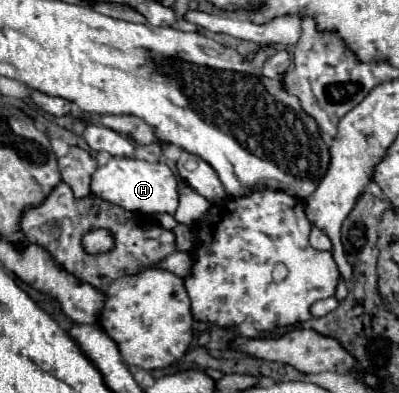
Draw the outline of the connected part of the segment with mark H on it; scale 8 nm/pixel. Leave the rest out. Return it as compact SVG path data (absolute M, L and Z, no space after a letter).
M133 157L111 159L107 165L99 167L91 179L91 193L109 203L125 207L127 211L137 211L145 215L155 213L173 215L179 205L177 179L171 173L171 169L165 163L147 163Z

